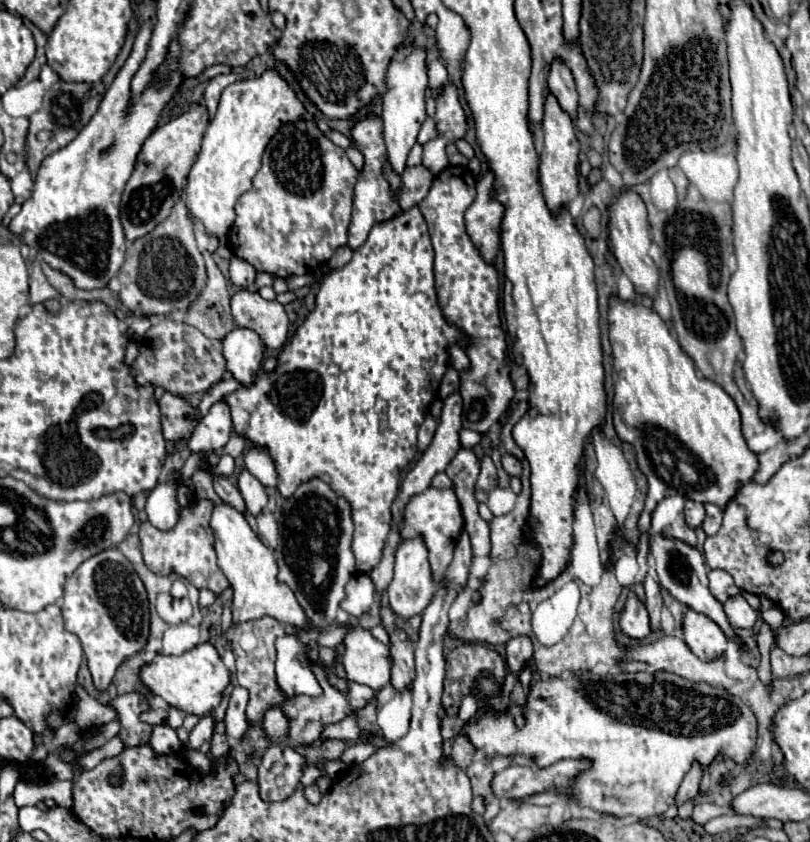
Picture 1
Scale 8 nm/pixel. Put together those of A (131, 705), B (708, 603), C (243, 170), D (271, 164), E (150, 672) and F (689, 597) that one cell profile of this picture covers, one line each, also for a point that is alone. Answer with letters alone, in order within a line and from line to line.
A
B F
C
D
E

